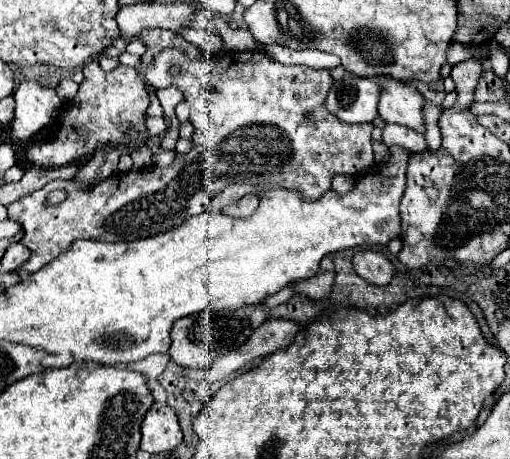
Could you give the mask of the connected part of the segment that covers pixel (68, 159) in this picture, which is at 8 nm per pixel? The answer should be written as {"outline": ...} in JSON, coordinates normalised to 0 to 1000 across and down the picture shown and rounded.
{"outline":[[[178,133],[163,146],[167,176],[155,185],[151,207],[124,229],[116,246],[120,281],[116,290],[88,312],[69,312],[49,325],[49,351],[61,359],[88,359],[88,364],[124,364],[147,351],[182,338],[186,329],[202,325],[206,316],[237,320],[261,333],[276,320],[276,307],[288,312],[288,233],[292,207],[280,172],[269,163],[261,146],[229,142],[222,155],[206,159],[190,133]]]}

